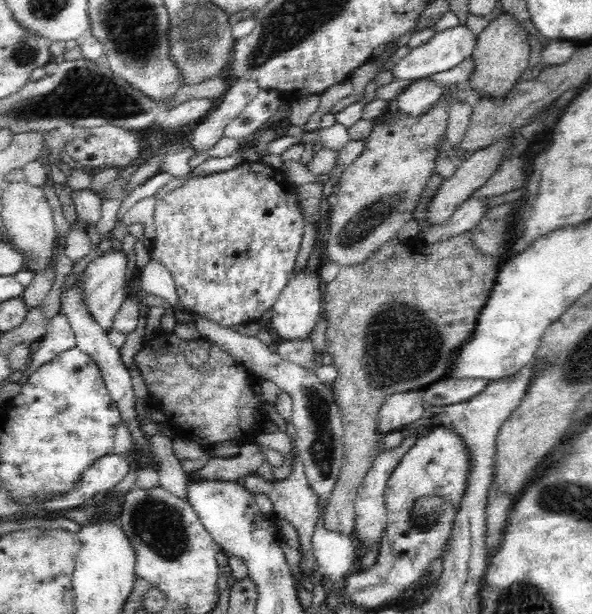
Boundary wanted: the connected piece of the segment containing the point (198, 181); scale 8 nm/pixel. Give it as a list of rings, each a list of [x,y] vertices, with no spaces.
[[[246,160],[234,168],[211,173],[204,176],[197,176],[188,179],[180,188],[170,191],[161,201],[155,202],[154,225],[156,225],[155,246],[150,250],[151,260],[156,260],[164,265],[172,277],[174,277],[175,294],[178,296],[179,304],[184,305],[193,313],[206,317],[207,320],[214,321],[214,324],[231,328],[236,324],[248,324],[257,322],[273,304],[278,300],[281,290],[289,284],[290,275],[294,272],[294,263],[304,236],[304,221],[301,207],[295,195],[296,186],[289,180],[280,169],[265,165],[263,162]]]

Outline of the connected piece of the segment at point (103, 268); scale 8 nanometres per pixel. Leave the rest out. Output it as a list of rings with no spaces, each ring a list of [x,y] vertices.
[[[110,249],[105,254],[97,256],[89,262],[80,277],[79,290],[81,290],[85,312],[98,324],[106,334],[113,328],[116,313],[120,310],[126,297],[125,270],[128,268],[128,258],[123,250]]]

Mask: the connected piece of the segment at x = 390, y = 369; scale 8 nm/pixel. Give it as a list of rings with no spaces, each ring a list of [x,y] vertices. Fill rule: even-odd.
[[[470,231],[430,246],[418,241],[400,241],[396,234],[358,266],[342,267],[335,279],[323,284],[327,318],[326,352],[333,357],[332,365],[338,369],[338,378],[329,385],[339,405],[344,432],[342,468],[324,510],[323,521],[330,532],[344,532],[349,537],[353,535],[356,490],[380,452],[375,427],[378,426],[378,414],[384,401],[394,393],[422,390],[430,383],[445,378],[455,352],[475,330],[479,311],[495,284],[502,263],[478,250]]]

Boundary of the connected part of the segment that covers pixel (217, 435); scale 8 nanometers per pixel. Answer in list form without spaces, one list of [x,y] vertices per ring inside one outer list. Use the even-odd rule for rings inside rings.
[[[160,331],[155,338],[143,341],[133,362],[147,386],[147,402],[151,407],[164,413],[166,424],[172,429],[176,439],[193,440],[204,449],[214,448],[229,442],[229,440],[254,442],[255,434],[258,432],[252,427],[256,420],[256,414],[260,412],[258,419],[264,419],[262,418],[263,401],[260,401],[252,390],[258,380],[228,351],[222,350],[208,339],[186,340],[178,331],[169,333]]]

